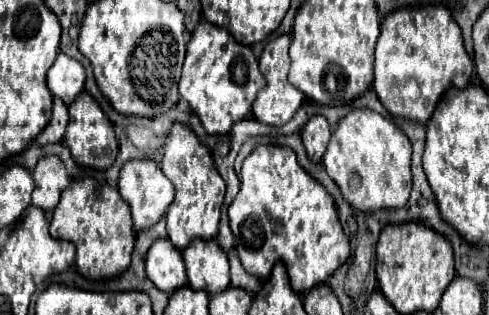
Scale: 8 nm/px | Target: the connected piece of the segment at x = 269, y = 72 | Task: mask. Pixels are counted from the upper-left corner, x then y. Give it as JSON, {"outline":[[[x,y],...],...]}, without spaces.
{"outline":[[[279,36],[279,38],[271,40],[263,48],[263,54],[259,58],[259,68],[261,68],[263,76],[265,76],[265,80],[267,80],[267,86],[257,94],[257,100],[253,104],[253,114],[263,124],[283,126],[283,124],[287,124],[293,118],[293,114],[299,110],[299,106],[303,104],[303,98],[305,98],[287,80],[287,72],[289,72],[289,36]]]}

